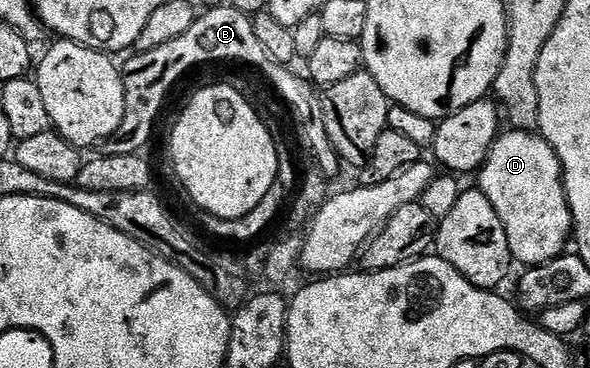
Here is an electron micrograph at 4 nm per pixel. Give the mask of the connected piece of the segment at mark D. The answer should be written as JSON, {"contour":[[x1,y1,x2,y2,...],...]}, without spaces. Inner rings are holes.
{"contour":[[506,131,495,140,486,155,486,161,481,169,477,170,477,188,496,207,496,215,500,215,500,223,504,223,504,231,508,235,508,247,511,258,518,261,522,267,543,265,554,257,563,256,562,249,572,237,572,222,570,208,566,198,566,188,562,182,562,164,558,161,556,151,540,135,530,131]]}

